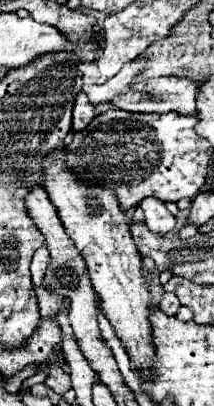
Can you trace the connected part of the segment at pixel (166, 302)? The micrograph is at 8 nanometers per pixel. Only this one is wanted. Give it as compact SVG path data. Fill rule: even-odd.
M165 293L157 307L159 307L163 313L167 313L167 315L175 315L177 309L179 309L179 299L177 299L173 293Z

